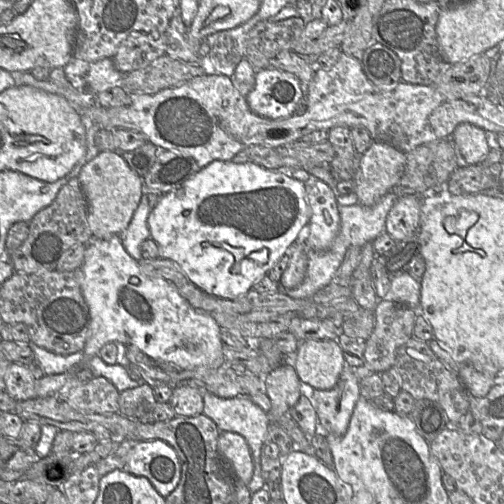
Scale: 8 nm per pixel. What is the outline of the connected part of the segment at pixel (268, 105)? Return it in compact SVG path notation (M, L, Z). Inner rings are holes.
M276 68L255 73L255 84L246 96L250 109L265 118L282 119L294 114L303 87L293 74Z

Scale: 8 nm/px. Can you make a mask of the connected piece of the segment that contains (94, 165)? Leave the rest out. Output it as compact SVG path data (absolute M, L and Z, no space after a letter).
M100 151L77 176L88 204L88 223L92 239L121 235L128 227L143 192L142 179L129 167L118 151Z

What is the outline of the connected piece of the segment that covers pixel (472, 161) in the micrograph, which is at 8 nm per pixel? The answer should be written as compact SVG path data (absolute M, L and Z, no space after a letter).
M468 122L459 123L450 136L457 165L466 167L481 163L489 152L485 130Z

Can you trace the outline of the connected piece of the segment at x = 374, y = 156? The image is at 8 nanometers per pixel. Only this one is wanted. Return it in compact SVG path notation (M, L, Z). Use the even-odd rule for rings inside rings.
M374 140L368 149L358 156L353 177L354 190L359 204L372 206L388 194L399 182L406 166L406 153L389 143Z

